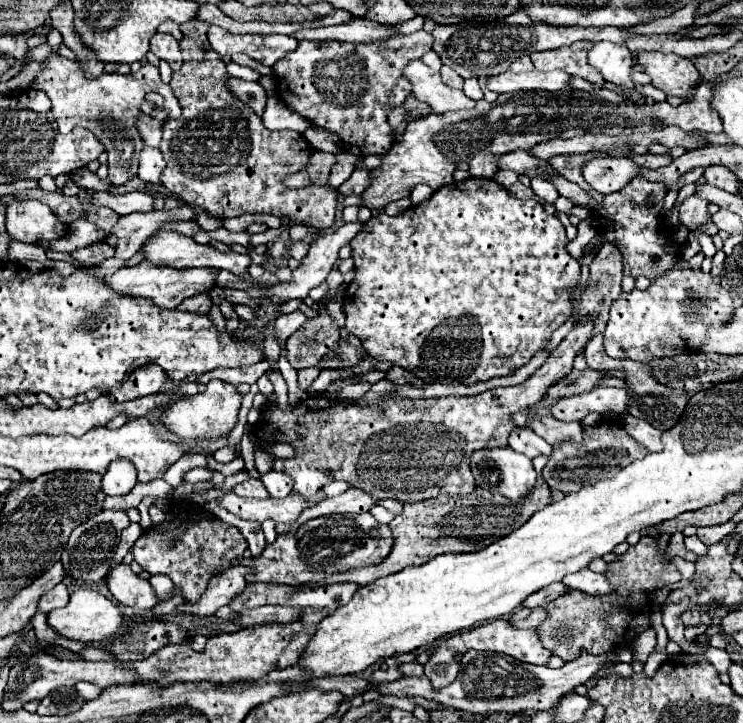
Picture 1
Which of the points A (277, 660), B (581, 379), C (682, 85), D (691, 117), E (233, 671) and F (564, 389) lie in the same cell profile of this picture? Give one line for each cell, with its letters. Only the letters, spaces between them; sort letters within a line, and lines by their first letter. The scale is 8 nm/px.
A E
B F
C
D

